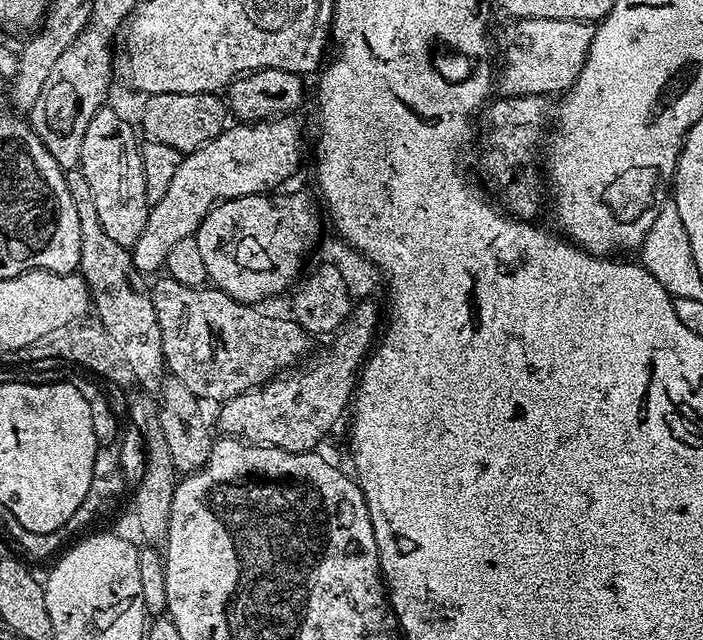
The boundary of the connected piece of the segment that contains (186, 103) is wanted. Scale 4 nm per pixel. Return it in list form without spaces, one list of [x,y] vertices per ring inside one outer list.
[[[217,93],[202,94],[154,94],[143,101],[144,113],[140,116],[139,127],[144,127],[143,135],[154,142],[162,142],[166,146],[174,146],[182,154],[201,148],[208,140],[213,140],[219,132],[223,132],[230,113],[225,101]]]

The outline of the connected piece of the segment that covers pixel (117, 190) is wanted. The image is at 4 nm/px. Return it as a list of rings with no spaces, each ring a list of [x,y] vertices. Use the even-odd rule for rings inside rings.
[[[110,106],[100,108],[90,119],[82,137],[78,169],[85,175],[94,198],[102,229],[118,245],[132,249],[146,226],[149,202],[146,198],[146,174],[142,174],[141,141],[136,140],[137,129]]]

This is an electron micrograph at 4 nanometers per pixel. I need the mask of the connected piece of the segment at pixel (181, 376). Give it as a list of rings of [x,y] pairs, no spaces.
[[[167,274],[160,278],[157,284],[151,285],[151,293],[158,325],[162,330],[164,362],[167,371],[176,376],[201,401],[225,402],[243,392],[259,389],[269,380],[295,369],[300,364],[299,360],[308,351],[313,351],[313,337],[287,315],[267,316],[266,313],[259,312],[259,307],[241,304],[215,286],[191,288]]]

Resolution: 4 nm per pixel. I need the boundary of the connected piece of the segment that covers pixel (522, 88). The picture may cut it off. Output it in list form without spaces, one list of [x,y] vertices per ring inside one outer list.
[[[562,18],[517,19],[504,44],[504,69],[498,72],[498,92],[505,96],[543,96],[563,94],[574,86],[590,54],[597,25],[591,20]]]

